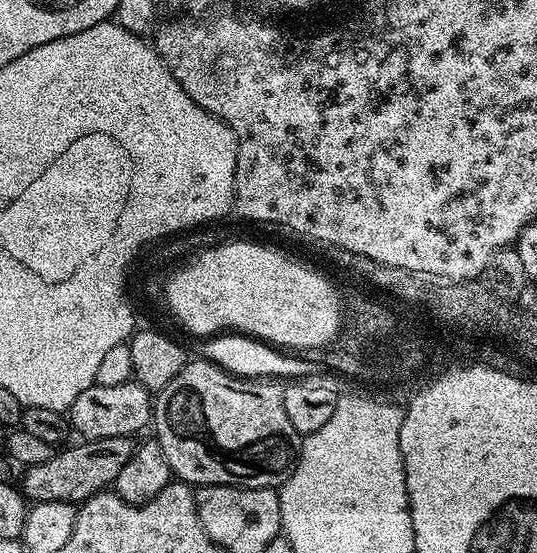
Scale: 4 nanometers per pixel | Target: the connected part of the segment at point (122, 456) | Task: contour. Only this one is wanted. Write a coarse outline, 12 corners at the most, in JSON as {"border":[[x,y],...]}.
{"border":[[130,437],[78,441],[35,467],[20,490],[34,503],[81,505],[128,465]]}

